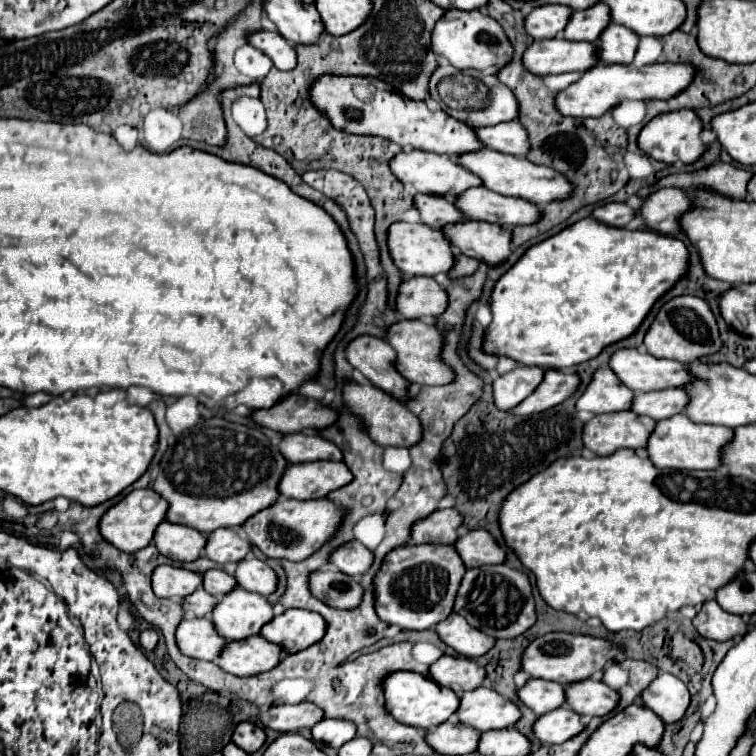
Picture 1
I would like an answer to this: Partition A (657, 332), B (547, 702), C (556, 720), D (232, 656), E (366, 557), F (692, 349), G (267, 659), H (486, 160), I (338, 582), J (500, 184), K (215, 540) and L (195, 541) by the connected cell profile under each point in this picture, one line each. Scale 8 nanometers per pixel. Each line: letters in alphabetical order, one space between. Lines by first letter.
A F
B
C
D G
E
H J
I
K
L

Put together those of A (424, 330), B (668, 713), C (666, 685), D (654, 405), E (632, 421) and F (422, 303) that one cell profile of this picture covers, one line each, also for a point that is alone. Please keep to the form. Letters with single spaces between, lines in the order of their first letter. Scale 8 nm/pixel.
A
B C
D
E
F

